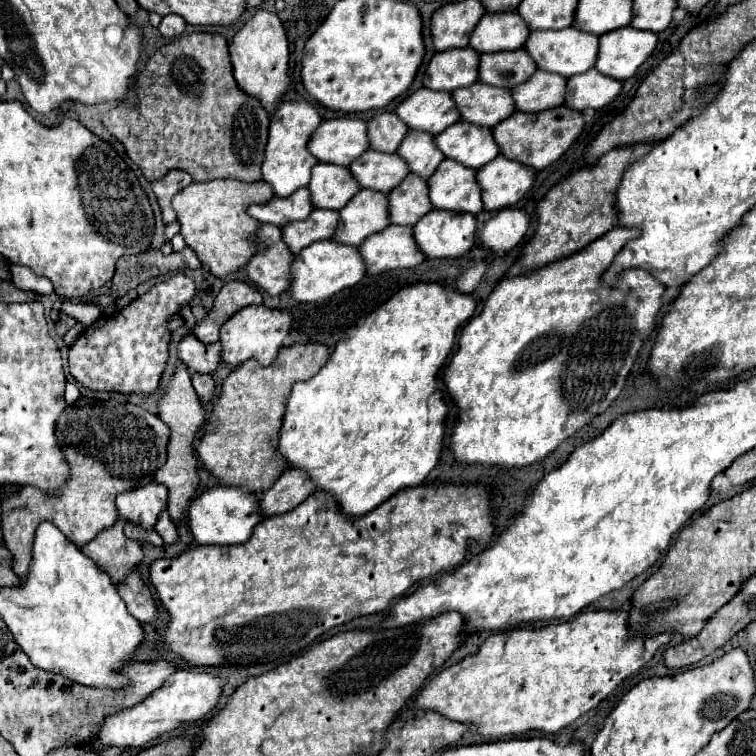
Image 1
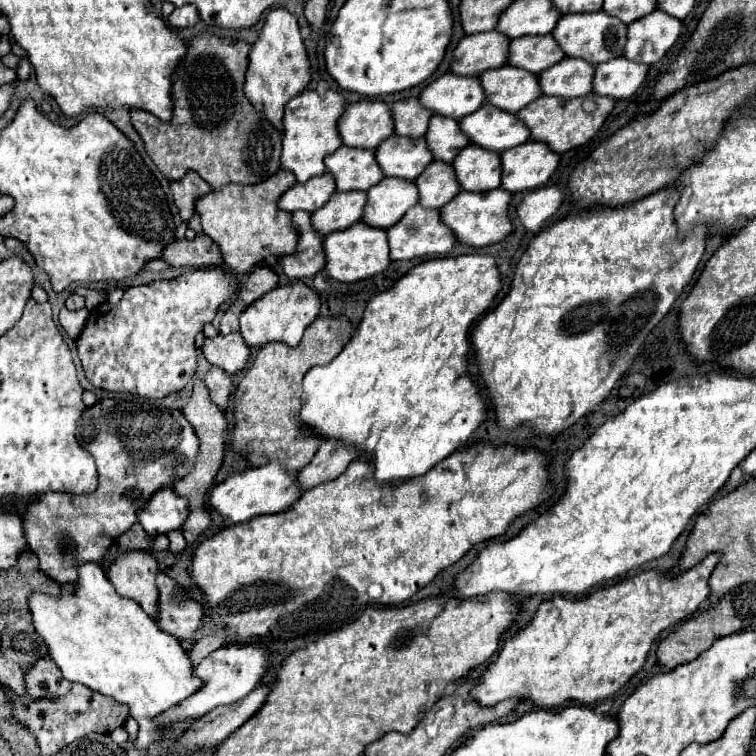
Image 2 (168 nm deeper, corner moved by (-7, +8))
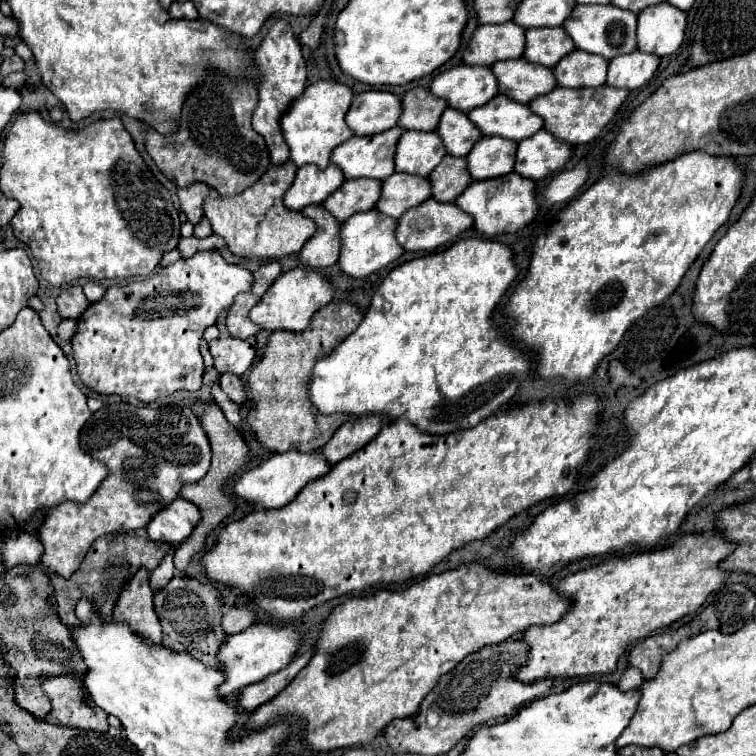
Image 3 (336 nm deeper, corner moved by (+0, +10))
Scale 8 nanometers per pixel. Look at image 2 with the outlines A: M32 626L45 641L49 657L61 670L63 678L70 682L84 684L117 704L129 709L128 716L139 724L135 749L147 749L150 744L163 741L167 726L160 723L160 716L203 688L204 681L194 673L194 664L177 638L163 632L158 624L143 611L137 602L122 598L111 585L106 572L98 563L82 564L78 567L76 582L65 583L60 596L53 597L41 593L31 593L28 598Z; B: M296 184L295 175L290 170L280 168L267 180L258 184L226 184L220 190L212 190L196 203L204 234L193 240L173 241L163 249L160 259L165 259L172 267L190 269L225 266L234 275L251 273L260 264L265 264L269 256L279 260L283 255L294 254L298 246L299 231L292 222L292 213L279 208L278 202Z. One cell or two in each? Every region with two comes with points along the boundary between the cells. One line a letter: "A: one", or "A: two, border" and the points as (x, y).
A: one
B: two, border (204, 233), (218, 246), (225, 265)

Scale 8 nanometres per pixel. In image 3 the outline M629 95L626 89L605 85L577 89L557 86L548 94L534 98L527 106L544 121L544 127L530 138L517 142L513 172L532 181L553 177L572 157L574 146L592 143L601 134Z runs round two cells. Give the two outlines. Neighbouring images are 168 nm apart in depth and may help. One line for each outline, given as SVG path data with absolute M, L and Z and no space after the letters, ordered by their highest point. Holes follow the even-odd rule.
M557 86L548 94L534 98L527 106L544 121L543 129L550 132L553 138L571 145L592 143L603 128L608 125L621 105L627 100L630 91L622 88L598 86L597 88L564 88Z
M540 129L530 138L517 142L513 172L532 181L559 173L572 157L573 147Z

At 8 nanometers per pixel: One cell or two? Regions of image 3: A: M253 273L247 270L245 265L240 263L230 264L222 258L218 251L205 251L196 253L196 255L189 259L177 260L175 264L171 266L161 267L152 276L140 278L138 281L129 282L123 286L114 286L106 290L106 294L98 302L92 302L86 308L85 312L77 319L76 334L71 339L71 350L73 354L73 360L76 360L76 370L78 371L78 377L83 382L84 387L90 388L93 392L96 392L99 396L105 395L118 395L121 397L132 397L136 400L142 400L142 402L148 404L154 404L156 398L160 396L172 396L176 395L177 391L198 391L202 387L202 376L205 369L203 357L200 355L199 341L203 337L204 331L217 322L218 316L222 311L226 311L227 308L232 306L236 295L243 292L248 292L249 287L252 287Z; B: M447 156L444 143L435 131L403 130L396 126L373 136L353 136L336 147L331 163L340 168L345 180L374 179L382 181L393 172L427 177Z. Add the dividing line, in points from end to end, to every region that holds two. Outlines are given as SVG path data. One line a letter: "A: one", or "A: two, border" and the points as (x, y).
A: one
B: two, border (405, 130), (397, 138), (394, 146), (393, 166), (395, 170)

